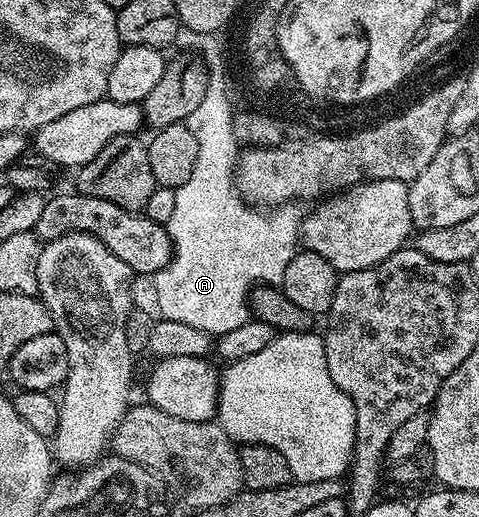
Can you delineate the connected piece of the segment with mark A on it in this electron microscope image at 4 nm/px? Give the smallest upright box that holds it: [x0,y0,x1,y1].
[152,70,304,337]

